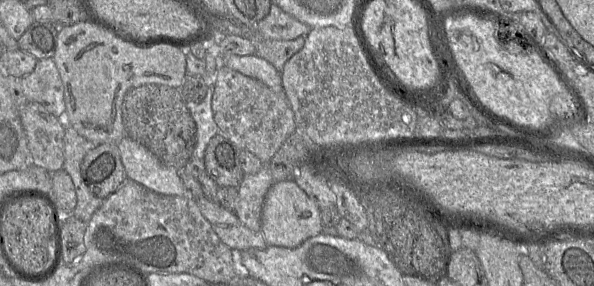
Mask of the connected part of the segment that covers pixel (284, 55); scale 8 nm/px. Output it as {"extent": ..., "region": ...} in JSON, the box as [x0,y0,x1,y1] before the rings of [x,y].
{"extent":[255,37,305,72],"region":[[[305,37],[294,40],[255,40],[256,53],[260,58],[271,63],[278,72],[283,71],[285,63],[305,44]]]}

